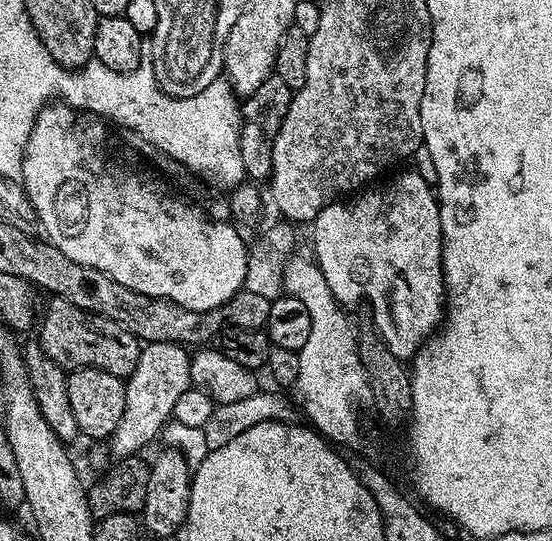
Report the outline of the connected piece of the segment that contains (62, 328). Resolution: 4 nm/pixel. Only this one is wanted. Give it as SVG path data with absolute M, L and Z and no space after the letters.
M54 297L46 305L46 314L41 314L36 325L37 344L42 346L48 357L51 357L61 369L103 369L123 379L136 371L136 363L142 354L142 345L138 336L128 331L119 323L99 313L89 313L62 297Z

